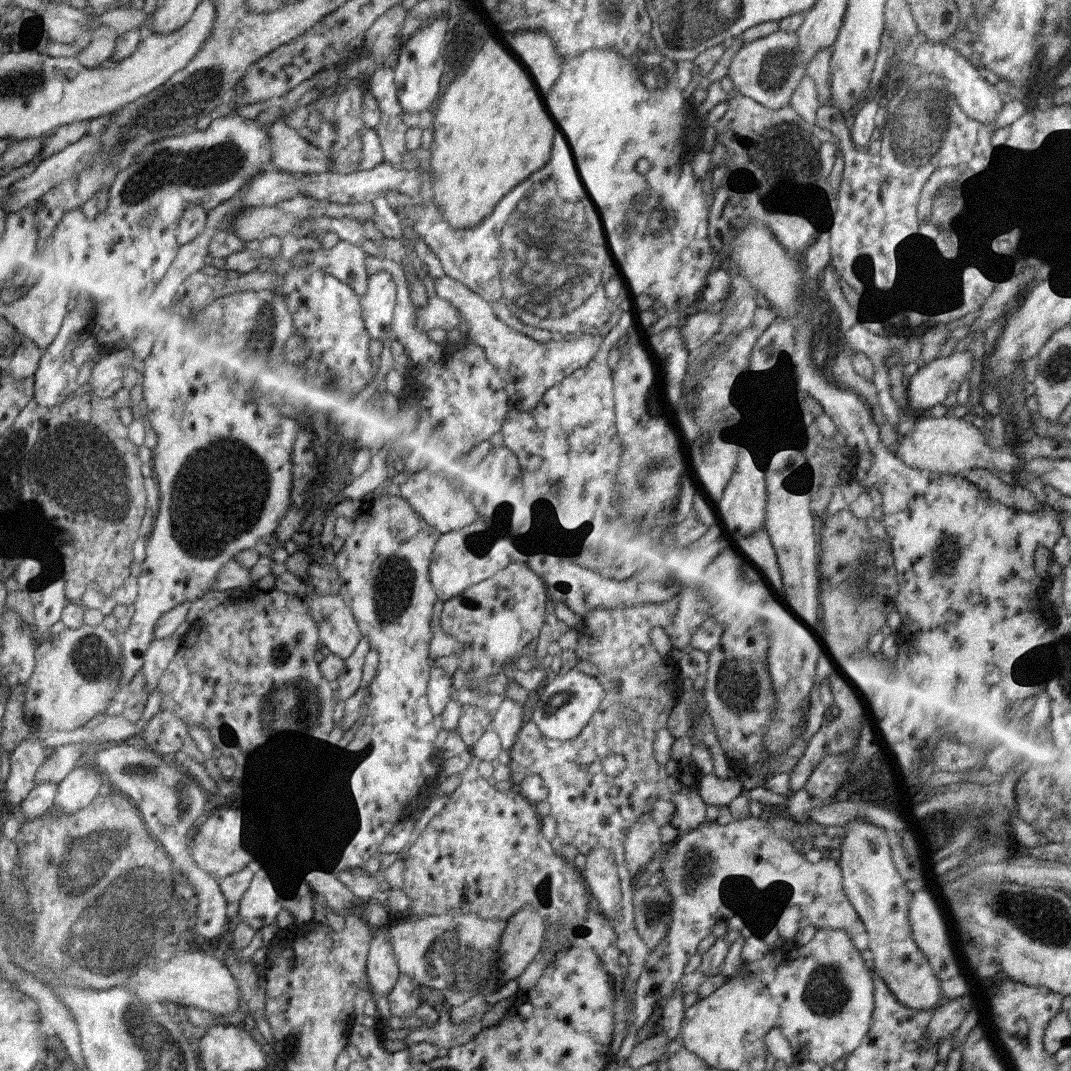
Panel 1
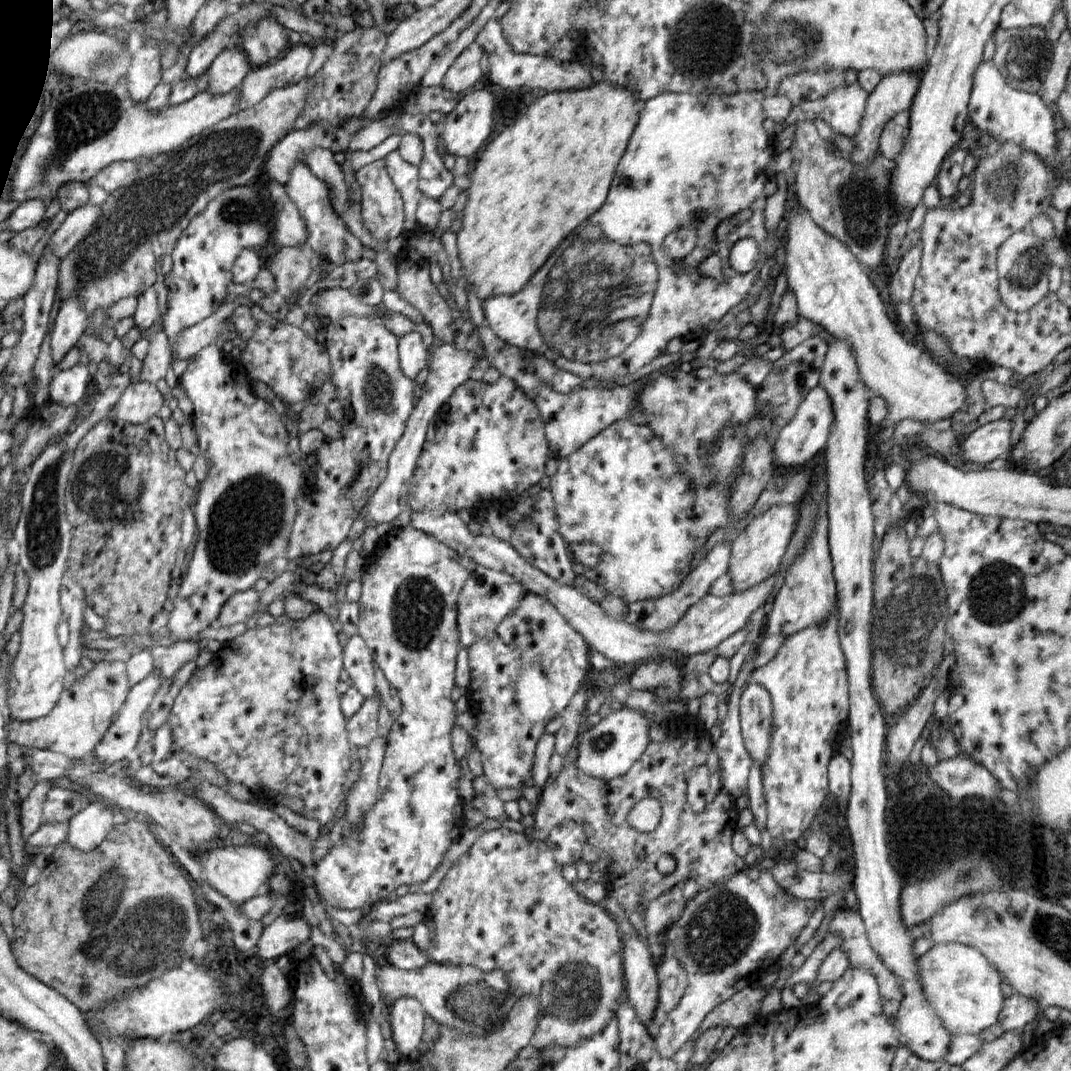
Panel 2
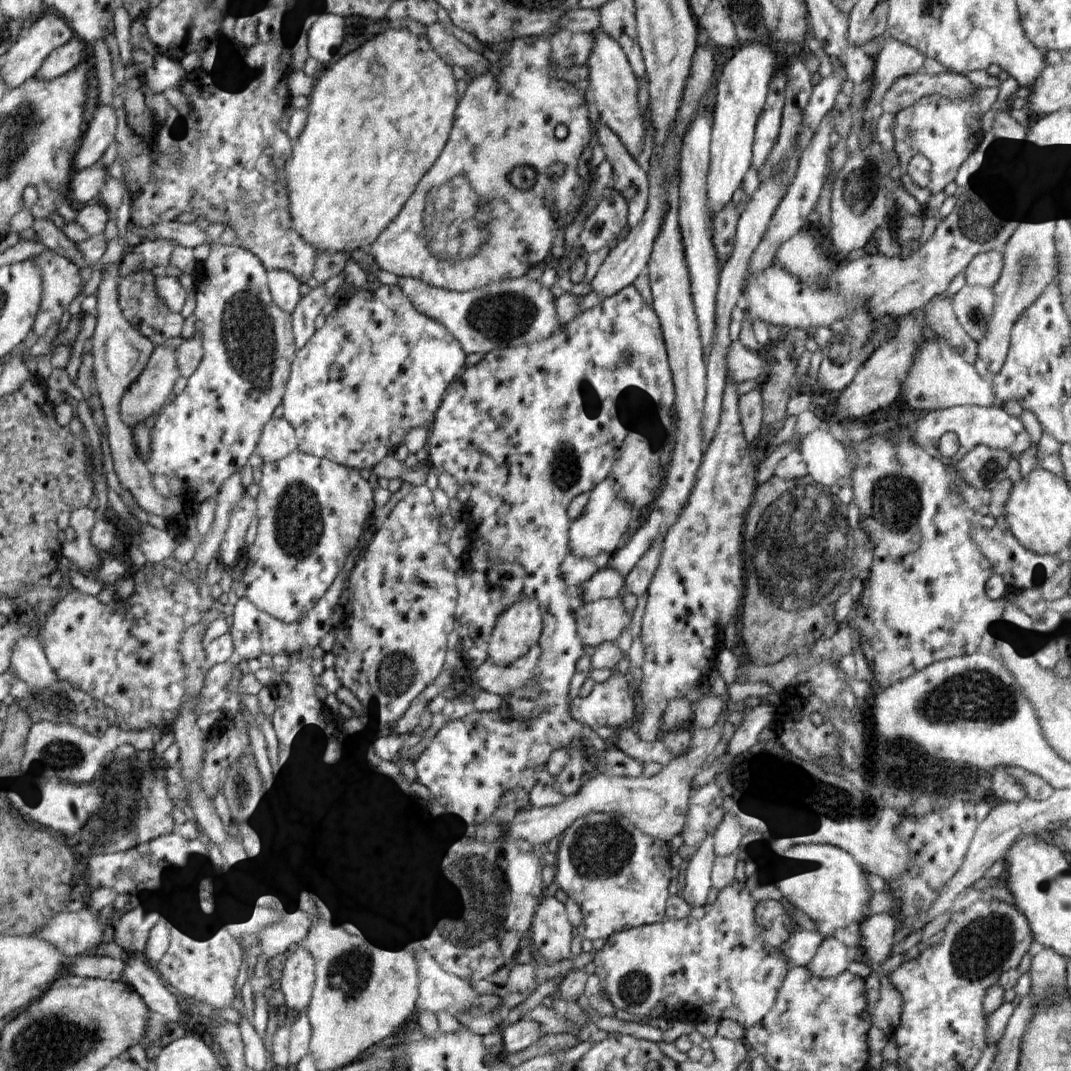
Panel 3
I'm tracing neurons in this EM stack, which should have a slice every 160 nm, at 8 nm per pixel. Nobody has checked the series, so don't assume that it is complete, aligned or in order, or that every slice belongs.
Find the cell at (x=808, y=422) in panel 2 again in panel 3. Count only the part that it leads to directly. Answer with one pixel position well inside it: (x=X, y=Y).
(x=524, y=432)

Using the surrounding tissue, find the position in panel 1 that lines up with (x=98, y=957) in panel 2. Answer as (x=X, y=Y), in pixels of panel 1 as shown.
(x=59, y=949)

